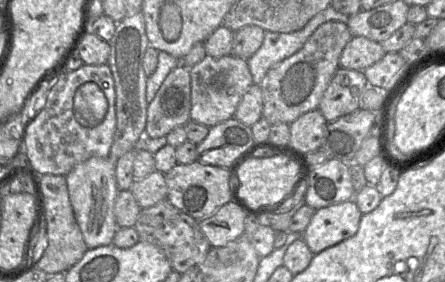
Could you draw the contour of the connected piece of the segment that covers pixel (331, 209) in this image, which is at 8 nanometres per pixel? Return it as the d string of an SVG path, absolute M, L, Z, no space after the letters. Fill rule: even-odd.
M353 199L316 209L302 239L313 254L318 254L355 235L361 216Z

